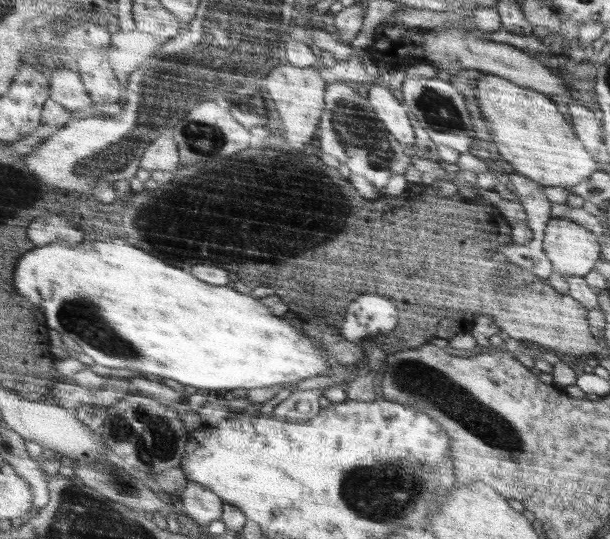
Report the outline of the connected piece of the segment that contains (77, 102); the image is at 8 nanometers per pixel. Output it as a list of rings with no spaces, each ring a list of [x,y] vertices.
[[[64,67],[58,69],[54,75],[52,87],[54,87],[54,95],[51,95],[51,99],[70,112],[93,104],[86,92],[84,82],[80,79],[80,74],[76,71],[70,71]]]

